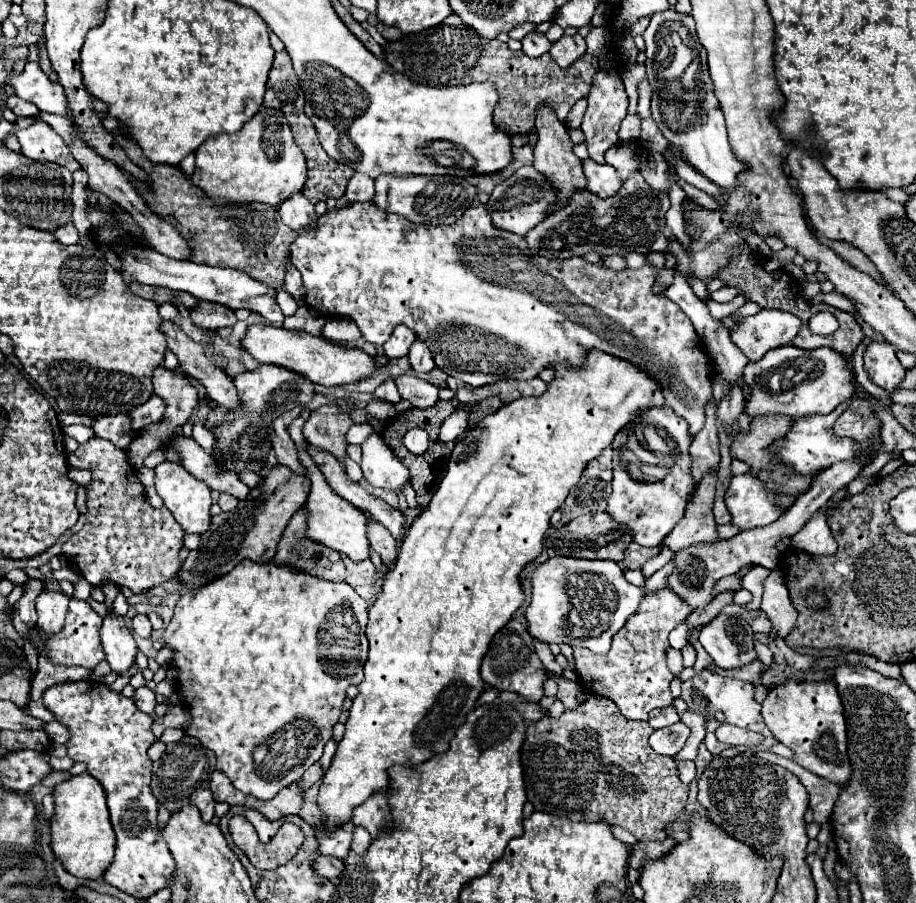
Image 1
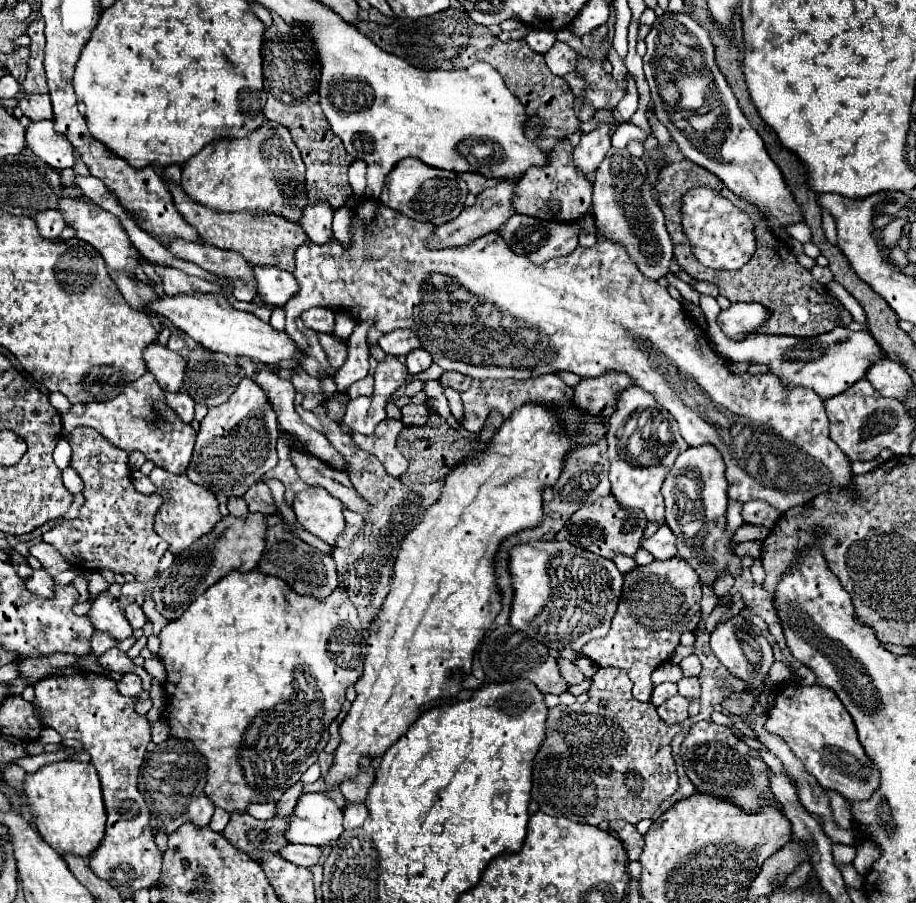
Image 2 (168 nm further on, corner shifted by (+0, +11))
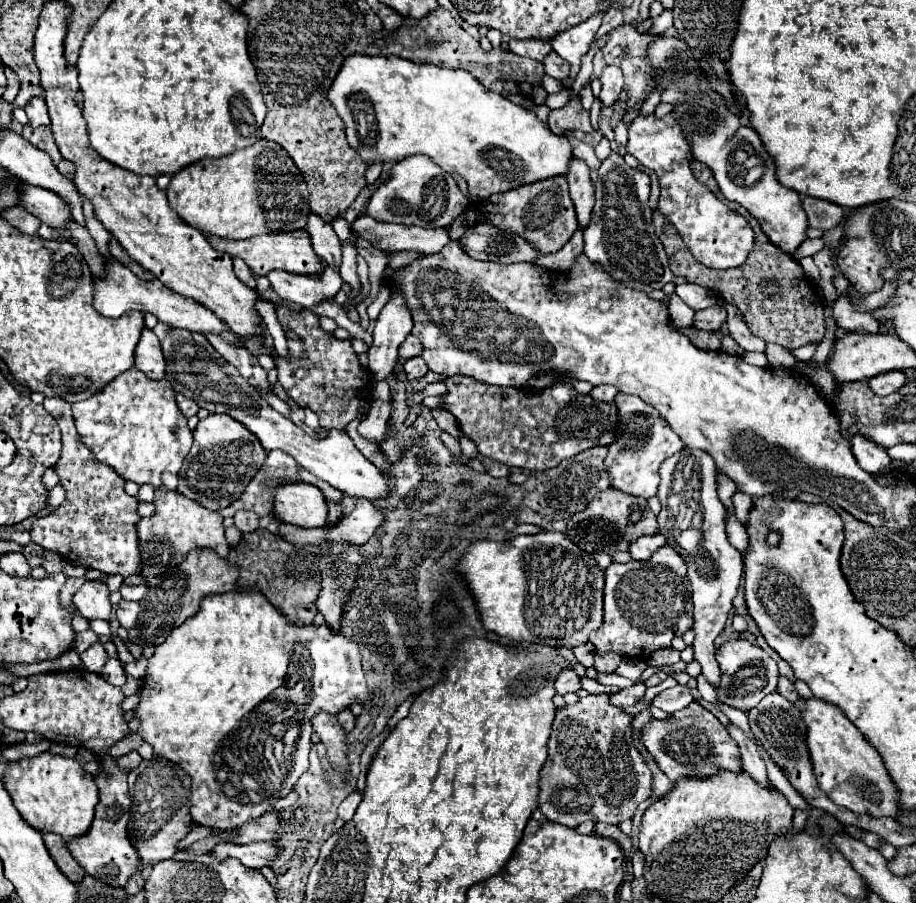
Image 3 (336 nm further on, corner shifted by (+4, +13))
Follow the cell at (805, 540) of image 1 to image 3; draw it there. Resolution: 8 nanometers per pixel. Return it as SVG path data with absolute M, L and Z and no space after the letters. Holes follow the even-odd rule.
M852 438L852 452L863 470L874 474L874 472L888 472L890 470L890 458L886 450L866 438Z

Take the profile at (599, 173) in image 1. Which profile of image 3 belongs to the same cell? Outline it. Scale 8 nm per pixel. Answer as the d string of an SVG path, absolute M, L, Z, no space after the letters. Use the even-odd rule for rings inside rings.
M612 152L602 160L596 180L596 204L590 224L584 228L584 254L592 262L600 262L612 278L642 292L660 290L668 282L676 282L670 272L662 242L654 232L652 208L648 204L650 178L646 172L626 164L624 156Z

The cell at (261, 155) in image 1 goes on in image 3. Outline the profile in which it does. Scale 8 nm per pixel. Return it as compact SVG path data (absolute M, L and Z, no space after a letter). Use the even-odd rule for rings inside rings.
M260 138L254 146L246 150L236 150L226 158L204 158L182 168L172 176L172 182L166 190L172 210L190 226L196 226L208 234L216 234L228 240L246 240L264 232L290 232L306 226L310 206L308 206L308 188L306 182L288 156L288 152L276 142Z

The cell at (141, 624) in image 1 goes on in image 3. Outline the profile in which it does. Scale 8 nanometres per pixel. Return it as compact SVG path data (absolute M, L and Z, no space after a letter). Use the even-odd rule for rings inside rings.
M120 600L118 610L116 610L116 616L118 616L120 624L122 624L126 630L134 628L138 614L140 614L140 606L138 606L138 602L126 602L126 600Z

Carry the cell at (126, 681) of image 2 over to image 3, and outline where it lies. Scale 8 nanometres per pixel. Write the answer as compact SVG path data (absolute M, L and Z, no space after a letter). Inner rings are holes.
M108 658L102 674L100 674L106 682L110 682L112 686L124 686L126 684L126 672L124 672L124 664L116 658Z

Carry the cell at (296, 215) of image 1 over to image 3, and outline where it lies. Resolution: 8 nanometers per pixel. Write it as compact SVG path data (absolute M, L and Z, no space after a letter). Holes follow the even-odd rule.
M316 214L308 216L306 232L310 234L314 252L326 260L330 266L340 266L340 240L328 222L322 222Z

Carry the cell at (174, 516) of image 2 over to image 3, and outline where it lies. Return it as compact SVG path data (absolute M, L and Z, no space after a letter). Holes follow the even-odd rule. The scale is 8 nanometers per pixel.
M164 486L156 488L154 492L154 514L150 518L142 518L138 522L138 536L140 536L140 550L142 550L142 576L150 578L158 574L158 566L176 566L184 560L184 556L192 548L212 548L220 556L228 556L228 542L224 538L222 516L218 512L206 510L192 502L184 494L176 490L166 490Z

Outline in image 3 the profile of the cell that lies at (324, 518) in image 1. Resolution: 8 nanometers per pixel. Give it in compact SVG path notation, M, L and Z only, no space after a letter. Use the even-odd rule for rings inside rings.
M306 482L282 486L276 492L274 512L284 522L296 524L302 528L326 526L328 522L328 502L322 490Z

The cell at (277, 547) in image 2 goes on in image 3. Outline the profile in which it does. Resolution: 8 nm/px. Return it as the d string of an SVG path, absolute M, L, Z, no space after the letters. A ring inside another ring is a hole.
M254 530L244 534L238 546L230 550L230 564L240 568L240 578L236 588L254 586L264 592L268 602L280 608L290 620L298 624L310 624L318 614L316 600L320 594L320 558L314 552L296 548L294 544L282 540L268 530Z

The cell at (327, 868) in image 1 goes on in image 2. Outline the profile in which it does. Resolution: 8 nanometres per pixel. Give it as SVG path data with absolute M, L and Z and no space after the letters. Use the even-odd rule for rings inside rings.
M288 844L278 850L278 856L282 856L286 862L296 866L314 866L320 860L320 848L318 846L302 846L302 844Z

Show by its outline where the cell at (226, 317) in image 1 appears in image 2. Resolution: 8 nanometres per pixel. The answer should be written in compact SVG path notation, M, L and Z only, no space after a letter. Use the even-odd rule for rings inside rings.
M156 268L156 274L162 278L162 286L166 294L178 294L178 292L192 292L188 286L188 274L176 270L176 268Z

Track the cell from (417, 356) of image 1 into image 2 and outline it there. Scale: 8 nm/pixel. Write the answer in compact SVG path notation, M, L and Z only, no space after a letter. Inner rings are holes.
M414 350L406 356L406 368L410 374L418 374L418 372L430 368L430 364L432 364L432 356L424 350Z

